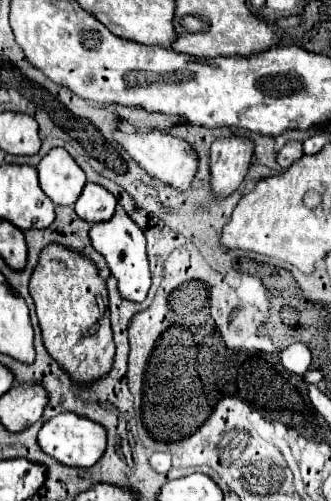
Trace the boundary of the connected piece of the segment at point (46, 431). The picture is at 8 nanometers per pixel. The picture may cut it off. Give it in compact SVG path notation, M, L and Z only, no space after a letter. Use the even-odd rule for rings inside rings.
M63 413L63 415L49 419L39 429L37 443L43 453L51 455L57 463L61 463L65 467L91 467L101 459L101 455L107 447L107 433L103 431L103 427L99 427L99 423L91 423L89 419L83 419L79 415Z

